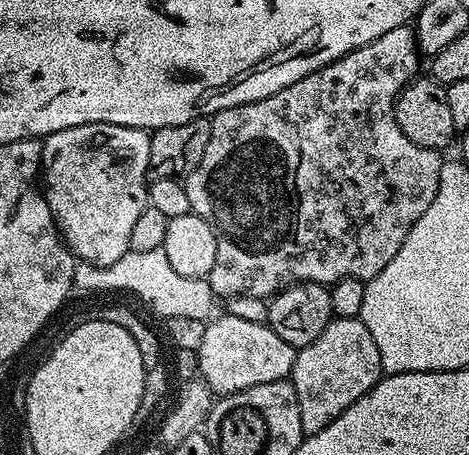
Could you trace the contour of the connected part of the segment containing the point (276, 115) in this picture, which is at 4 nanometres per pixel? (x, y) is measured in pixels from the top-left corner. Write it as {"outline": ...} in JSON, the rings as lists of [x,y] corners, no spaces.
{"outline":[[[411,26],[390,29],[390,33],[382,33],[374,41],[346,53],[341,59],[334,60],[321,71],[302,77],[302,81],[294,81],[294,85],[286,85],[278,93],[270,97],[262,97],[253,103],[243,103],[230,109],[217,111],[210,119],[210,141],[206,141],[206,153],[202,153],[202,161],[183,180],[186,197],[190,197],[192,214],[202,217],[214,229],[214,237],[218,245],[218,257],[214,257],[214,269],[210,269],[207,281],[212,291],[221,300],[234,297],[258,297],[268,299],[278,291],[292,286],[293,283],[323,283],[331,285],[343,279],[370,280],[390,261],[394,261],[394,253],[402,249],[402,241],[406,241],[406,233],[430,209],[430,201],[434,201],[434,193],[438,193],[440,180],[441,152],[429,151],[427,147],[414,145],[398,129],[396,120],[396,99],[400,90],[407,83],[417,78],[422,60],[422,52],[416,44],[416,33]]]}

